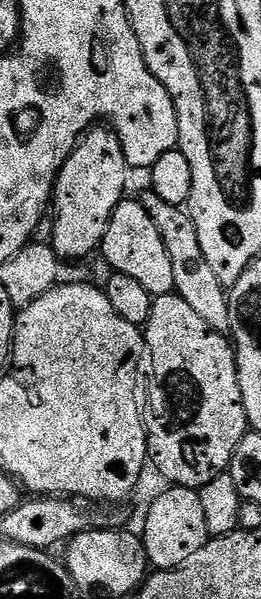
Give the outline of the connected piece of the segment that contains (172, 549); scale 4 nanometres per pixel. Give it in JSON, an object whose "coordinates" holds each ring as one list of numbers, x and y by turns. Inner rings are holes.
{"coordinates":[[194,487,166,488,151,503,147,511,147,520,143,523,141,538,147,554,148,564,161,571,172,571,174,567,183,567,197,549,201,549,209,538,205,525,205,512,201,506,201,497]]}

